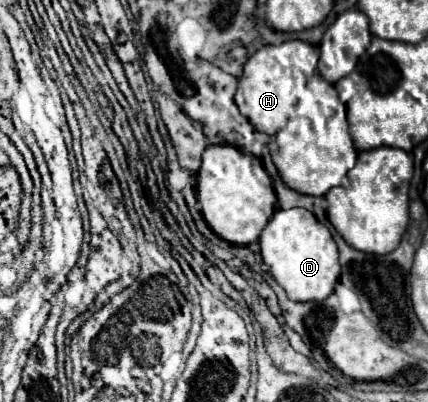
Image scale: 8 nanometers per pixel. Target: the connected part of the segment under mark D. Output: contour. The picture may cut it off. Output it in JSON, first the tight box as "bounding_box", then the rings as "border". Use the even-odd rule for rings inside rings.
{"bounding_box":[258,208,340,302],"border":[[[304,208],[276,210],[266,224],[262,236],[258,239],[260,254],[268,273],[286,290],[288,298],[294,298],[296,302],[318,302],[332,294],[334,284],[340,276],[340,262],[336,242],[326,240],[332,240],[330,230]]]}

